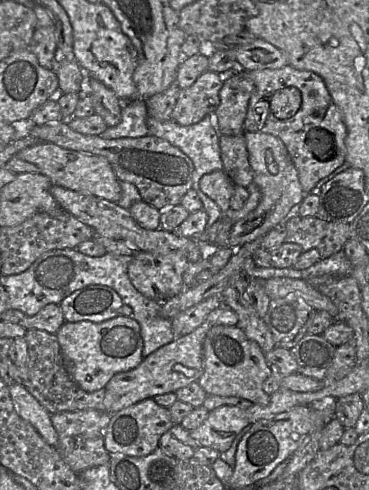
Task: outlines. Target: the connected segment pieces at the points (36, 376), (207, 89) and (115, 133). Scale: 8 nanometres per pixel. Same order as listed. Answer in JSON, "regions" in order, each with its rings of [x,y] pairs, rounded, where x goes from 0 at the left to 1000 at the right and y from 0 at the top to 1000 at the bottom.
{"regions":[[[[76,671],[65,684],[76,706],[73,751],[79,778],[73,796],[141,845],[214,837],[285,839],[285,794],[233,800],[192,771],[179,753],[152,682],[106,671]]],[[[556,145],[509,180],[488,182],[463,243],[493,257],[531,253],[561,235],[580,235],[596,200],[607,153]]],[[[358,202],[336,208],[328,227],[328,247],[290,263],[268,278],[279,284],[371,282],[404,273],[398,257],[398,216],[388,202]]]]}

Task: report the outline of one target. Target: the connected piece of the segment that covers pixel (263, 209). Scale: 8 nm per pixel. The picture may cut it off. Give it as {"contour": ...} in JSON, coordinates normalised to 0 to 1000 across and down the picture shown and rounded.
{"contour":[[[659,269],[686,349],[686,371],[702,382],[707,406],[686,431],[629,459],[615,502],[653,500],[710,486],[762,453],[772,453],[829,398],[810,373],[805,347],[767,290],[734,273],[713,269]]]}

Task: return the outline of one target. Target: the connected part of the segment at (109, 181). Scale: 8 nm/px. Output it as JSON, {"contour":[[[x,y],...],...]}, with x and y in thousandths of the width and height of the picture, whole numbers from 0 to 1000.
{"contour":[[[103,290],[57,306],[46,322],[98,337],[108,353],[136,363],[144,378],[244,396],[309,414],[331,400],[325,369],[282,318],[179,304],[138,290]]]}

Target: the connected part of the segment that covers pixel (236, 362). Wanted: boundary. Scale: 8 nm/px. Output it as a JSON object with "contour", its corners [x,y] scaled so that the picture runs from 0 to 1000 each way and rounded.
{"contour":[[[577,665],[550,700],[553,759],[537,782],[561,806],[650,810],[699,827],[726,827],[732,806],[713,796],[713,782],[732,763],[729,743],[702,704],[672,692],[642,665]]]}

